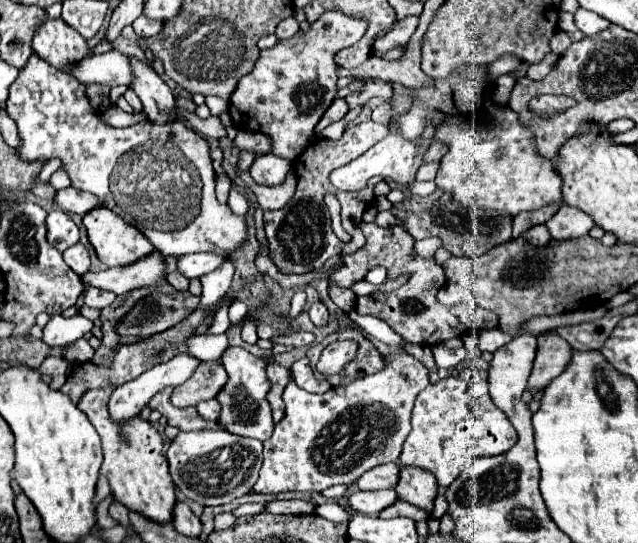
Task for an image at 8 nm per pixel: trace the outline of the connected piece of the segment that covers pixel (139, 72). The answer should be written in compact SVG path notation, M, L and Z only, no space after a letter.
M130 58L130 64L134 68L132 90L142 100L146 118L150 118L152 124L174 122L176 118L172 114L176 110L176 102L174 102L174 94L168 88L168 84L148 64L136 58Z

